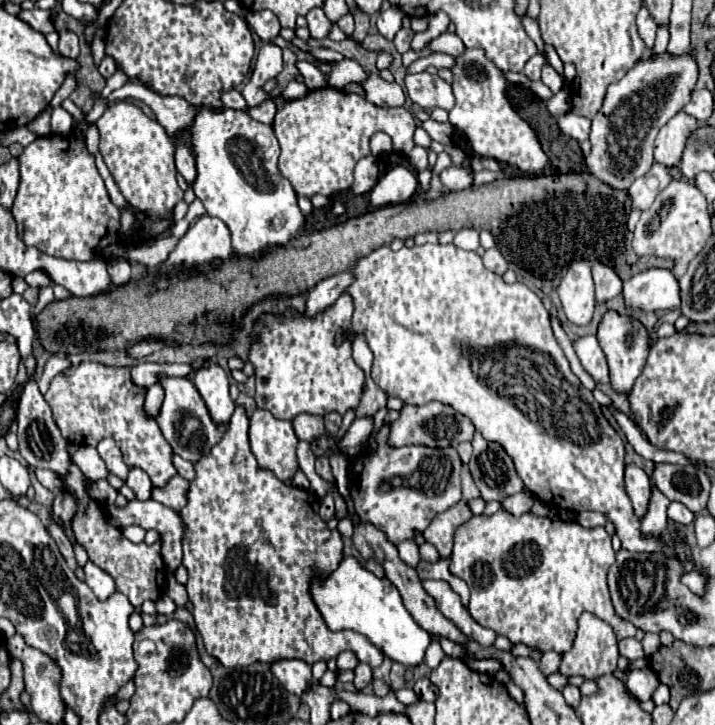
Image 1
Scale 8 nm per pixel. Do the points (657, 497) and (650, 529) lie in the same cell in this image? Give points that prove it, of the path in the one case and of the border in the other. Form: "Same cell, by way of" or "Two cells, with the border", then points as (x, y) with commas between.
Same cell, by way of (654, 513)

